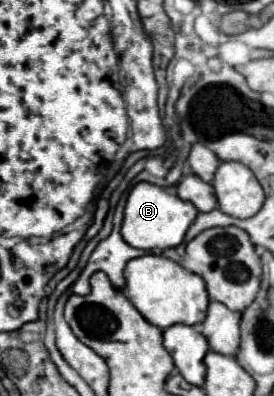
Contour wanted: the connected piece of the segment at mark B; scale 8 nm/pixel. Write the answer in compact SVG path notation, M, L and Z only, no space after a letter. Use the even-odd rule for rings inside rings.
M139 182L129 194L121 234L123 234L123 240L135 248L167 250L167 248L175 248L183 242L183 236L185 236L187 228L191 226L191 222L195 220L195 216L197 216L197 210L191 202L165 192L163 188L159 188L155 184Z

